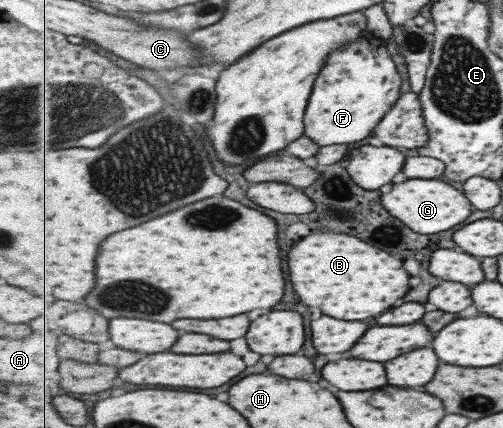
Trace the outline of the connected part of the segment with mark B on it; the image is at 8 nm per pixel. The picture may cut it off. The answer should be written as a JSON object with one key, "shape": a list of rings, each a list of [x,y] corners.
{"shape":[[[350,234],[306,236],[290,252],[290,276],[302,302],[310,306],[318,306],[324,314],[338,316],[340,320],[364,320],[370,316],[378,316],[404,298],[404,288],[406,288],[406,294],[410,292],[410,274],[404,268],[402,260]]]}

